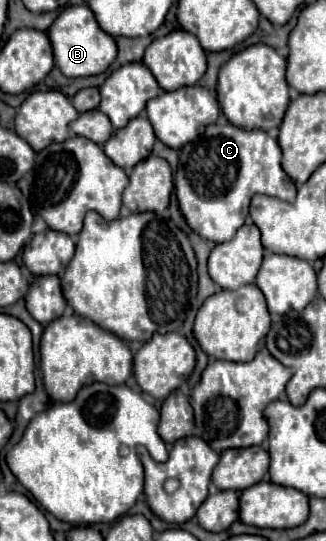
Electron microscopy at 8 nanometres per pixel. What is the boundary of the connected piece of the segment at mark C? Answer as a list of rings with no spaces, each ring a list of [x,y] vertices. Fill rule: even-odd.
[[[210,125],[204,135],[184,145],[180,151],[180,165],[174,177],[180,211],[200,237],[214,243],[226,243],[242,227],[248,215],[248,193],[264,193],[292,203],[296,185],[280,167],[280,145],[266,131],[248,131],[226,125]]]

